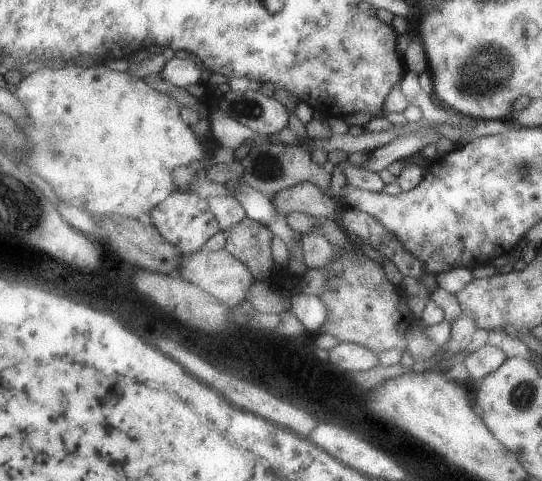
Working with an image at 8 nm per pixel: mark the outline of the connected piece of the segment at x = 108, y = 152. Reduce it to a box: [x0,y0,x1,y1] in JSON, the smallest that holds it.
[16,63,206,224]

